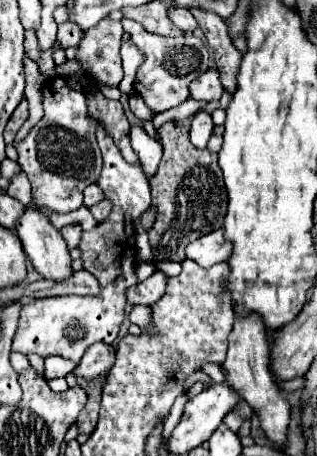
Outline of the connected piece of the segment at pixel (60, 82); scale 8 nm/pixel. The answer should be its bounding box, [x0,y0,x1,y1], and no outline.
[19,77,101,213]

